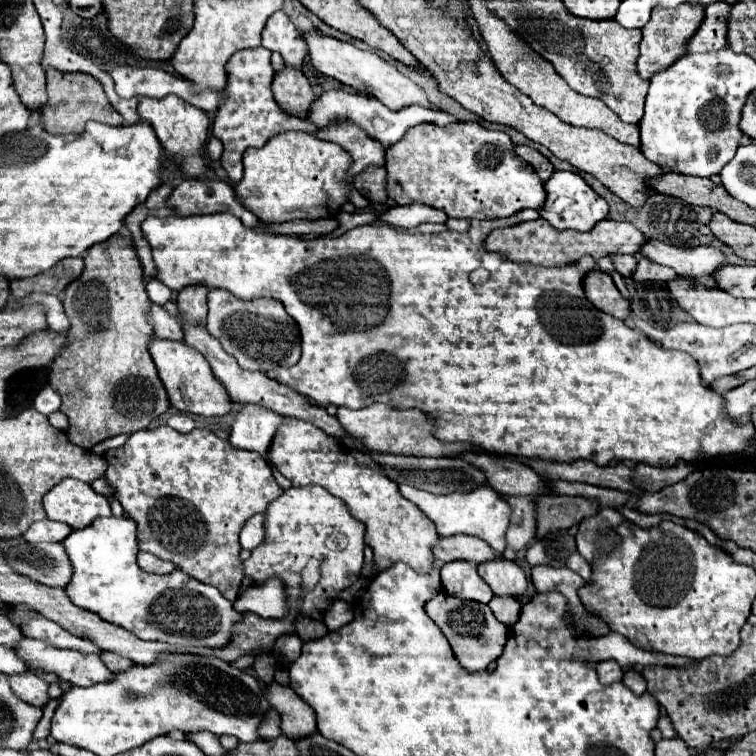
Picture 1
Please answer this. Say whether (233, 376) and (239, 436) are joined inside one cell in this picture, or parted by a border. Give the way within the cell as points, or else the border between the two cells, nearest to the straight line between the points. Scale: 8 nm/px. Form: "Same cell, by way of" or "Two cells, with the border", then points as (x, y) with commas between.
Two cells, with the border (243, 406), (245, 404), (256, 404), (262, 407), (267, 407), (268, 409), (275, 411), (277, 414), (285, 415), (286, 417)

